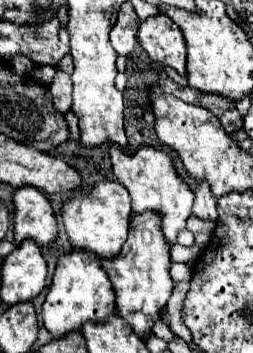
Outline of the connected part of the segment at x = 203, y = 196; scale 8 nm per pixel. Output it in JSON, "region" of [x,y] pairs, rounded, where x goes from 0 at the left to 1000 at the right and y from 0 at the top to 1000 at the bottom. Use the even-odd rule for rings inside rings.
{"region":[[[783,518],[783,530],[767,535],[767,586],[759,586],[759,603],[783,615],[783,620],[806,620],[806,626],[854,626],[862,609],[854,609],[854,558],[838,552],[830,541],[830,524],[822,518]]]}

